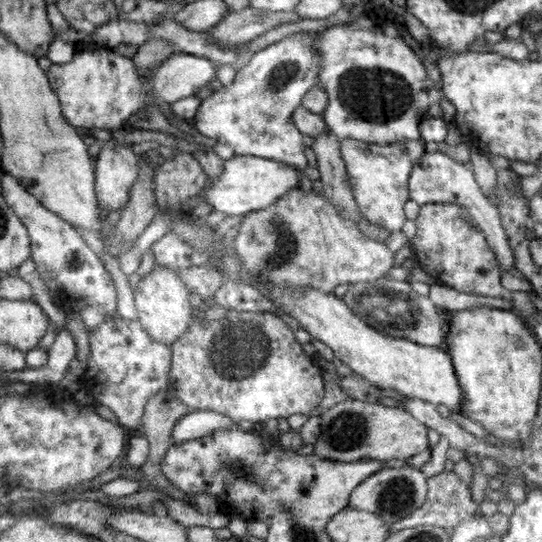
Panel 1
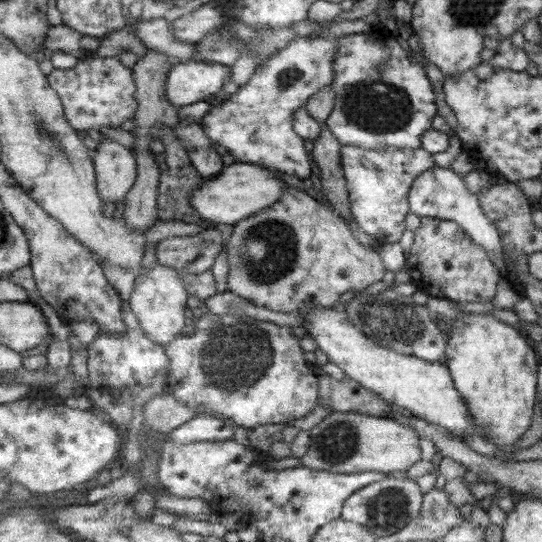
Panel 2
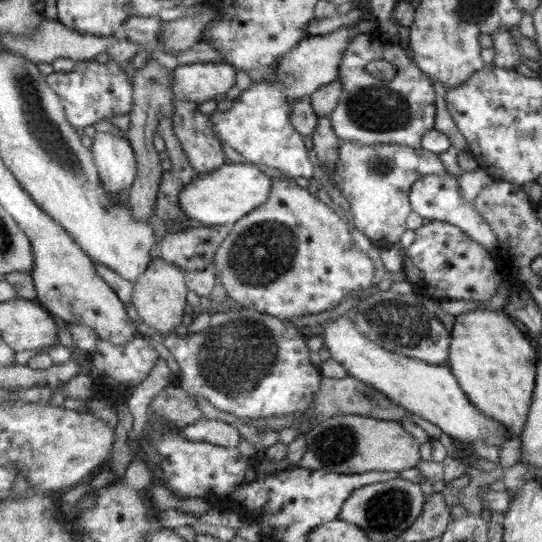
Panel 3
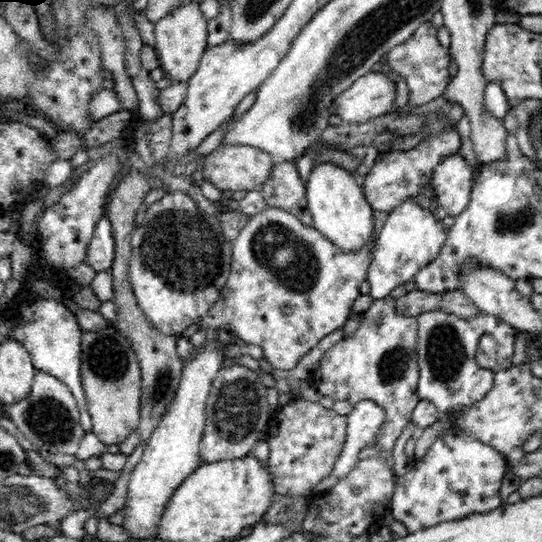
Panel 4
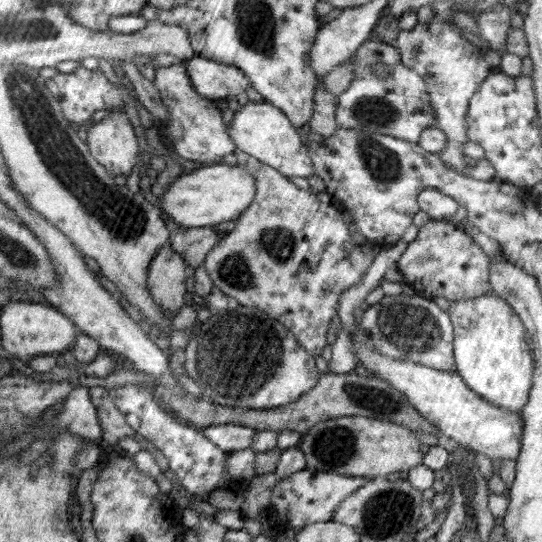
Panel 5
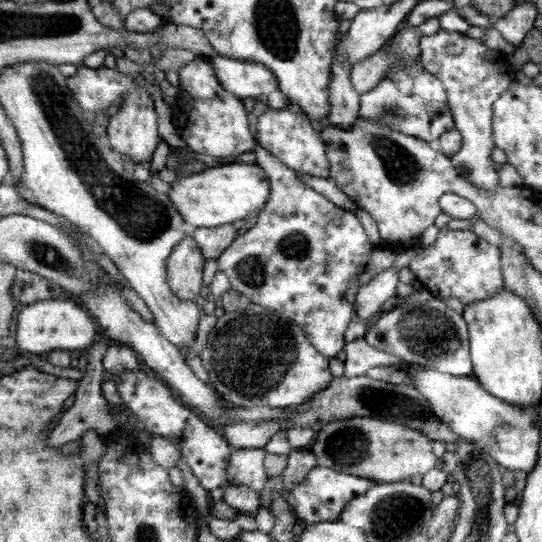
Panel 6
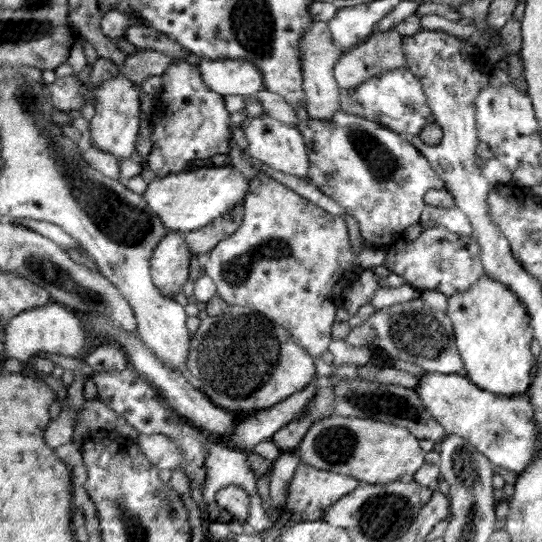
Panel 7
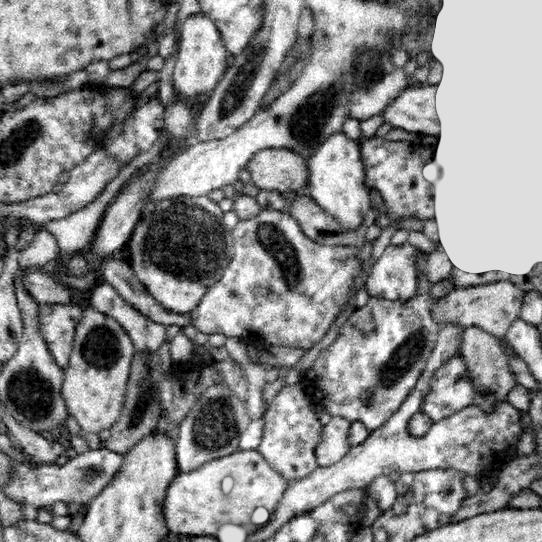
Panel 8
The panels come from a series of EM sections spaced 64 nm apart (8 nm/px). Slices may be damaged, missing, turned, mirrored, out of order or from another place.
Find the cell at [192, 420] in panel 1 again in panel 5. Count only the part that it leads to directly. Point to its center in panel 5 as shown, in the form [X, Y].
[232, 438]

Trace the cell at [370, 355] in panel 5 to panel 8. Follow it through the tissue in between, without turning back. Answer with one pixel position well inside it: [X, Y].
[126, 520]

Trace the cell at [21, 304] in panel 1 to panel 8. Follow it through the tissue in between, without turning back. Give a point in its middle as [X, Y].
[200, 62]

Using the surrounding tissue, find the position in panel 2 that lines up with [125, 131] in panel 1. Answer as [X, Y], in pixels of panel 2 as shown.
[125, 136]

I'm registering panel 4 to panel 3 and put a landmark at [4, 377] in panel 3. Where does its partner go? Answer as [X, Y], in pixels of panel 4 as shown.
[128, 22]

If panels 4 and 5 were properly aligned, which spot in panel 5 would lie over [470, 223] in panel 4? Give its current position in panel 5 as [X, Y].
[252, 67]

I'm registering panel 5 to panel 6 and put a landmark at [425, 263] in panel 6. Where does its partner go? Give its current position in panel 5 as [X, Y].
[408, 260]

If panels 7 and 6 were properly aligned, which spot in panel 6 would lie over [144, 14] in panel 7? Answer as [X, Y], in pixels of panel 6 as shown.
[166, 11]

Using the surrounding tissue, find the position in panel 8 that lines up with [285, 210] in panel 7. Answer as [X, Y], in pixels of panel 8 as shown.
[333, 282]

